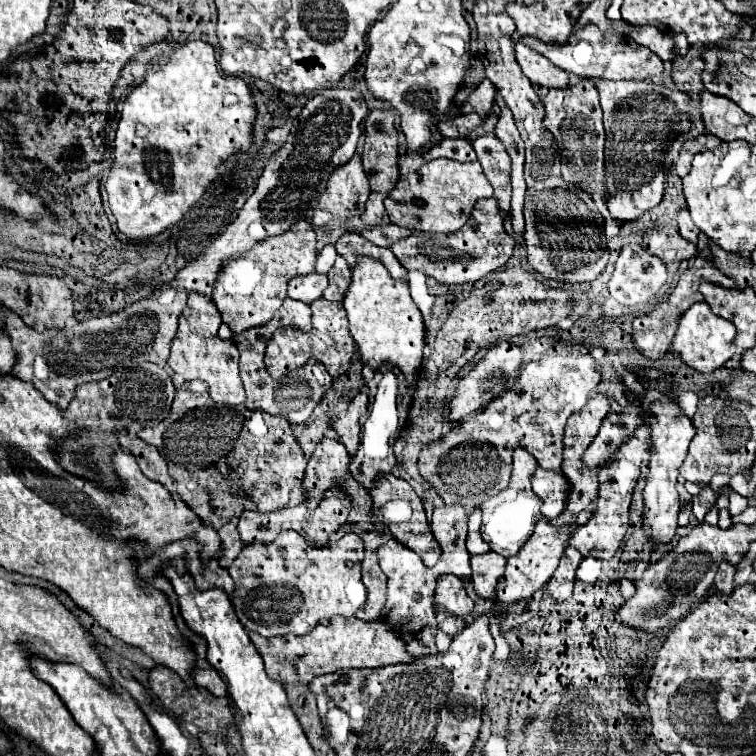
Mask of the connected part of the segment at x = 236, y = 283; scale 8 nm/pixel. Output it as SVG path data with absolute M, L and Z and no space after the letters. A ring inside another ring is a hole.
M301 219L283 235L269 237L257 243L255 249L227 259L213 285L213 301L221 313L221 321L227 323L233 333L267 323L287 297L289 279L315 271L315 257L315 229L309 221Z

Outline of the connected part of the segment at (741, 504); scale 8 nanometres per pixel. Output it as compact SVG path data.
M729 491L729 499L731 499L731 505L729 505L729 511L731 511L731 515L739 515L741 511L745 511L747 509L747 497L741 497L741 495L737 495L735 491Z

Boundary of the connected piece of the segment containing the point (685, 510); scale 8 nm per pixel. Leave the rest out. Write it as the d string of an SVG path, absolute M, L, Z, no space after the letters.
M681 485L679 489L679 495L681 495L681 511L679 511L679 525L685 527L689 525L689 519L691 519L691 495L685 491L685 487Z

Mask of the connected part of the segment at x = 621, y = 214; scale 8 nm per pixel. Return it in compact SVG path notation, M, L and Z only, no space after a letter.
M605 81L597 83L601 93L603 107L603 125L607 133L605 141L605 191L609 191L611 199L607 201L607 209L613 221L625 223L641 217L645 211L657 207L663 197L663 159L671 143L681 131L691 129L689 121L689 95L677 89L669 89L665 85L655 85L651 81Z

